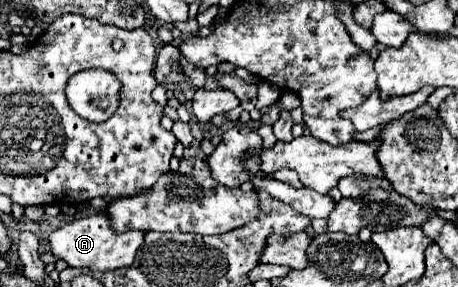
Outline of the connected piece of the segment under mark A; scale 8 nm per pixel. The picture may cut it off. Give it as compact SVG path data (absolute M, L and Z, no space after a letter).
M85 215L77 217L59 229L55 229L49 235L49 251L57 257L67 261L69 267L77 269L89 269L89 271L109 271L109 269L121 269L133 263L137 249L143 243L143 231L125 231L115 233L109 227L109 221L105 215Z

